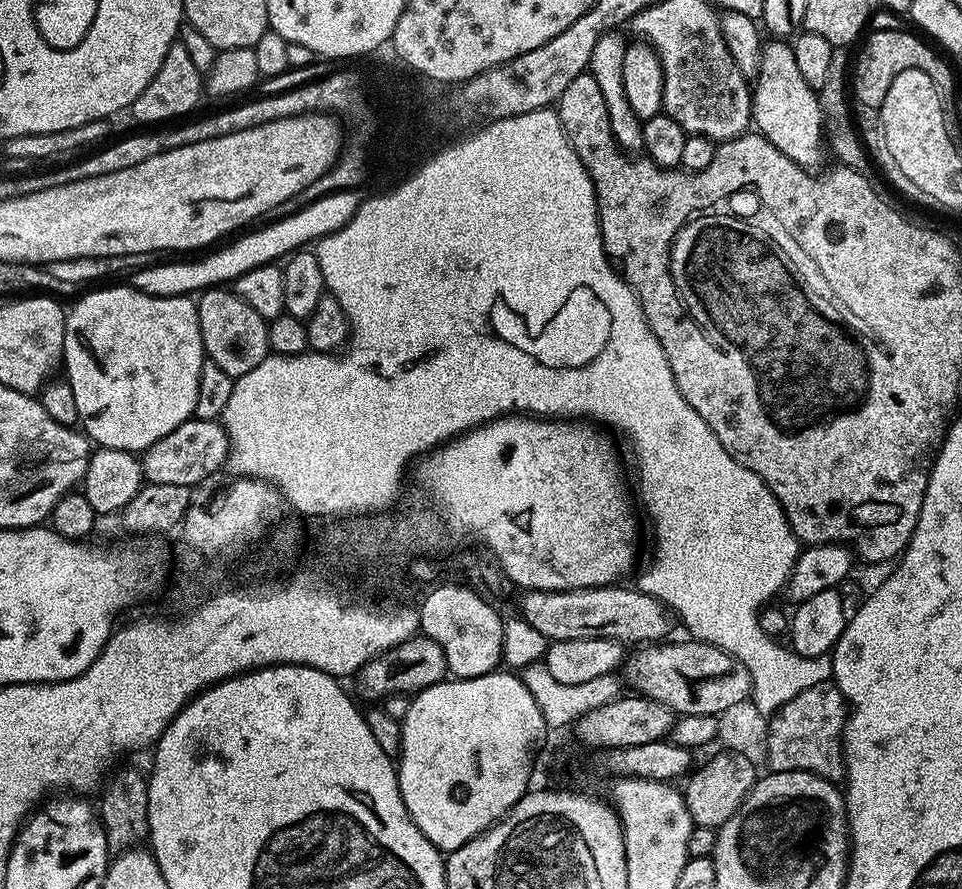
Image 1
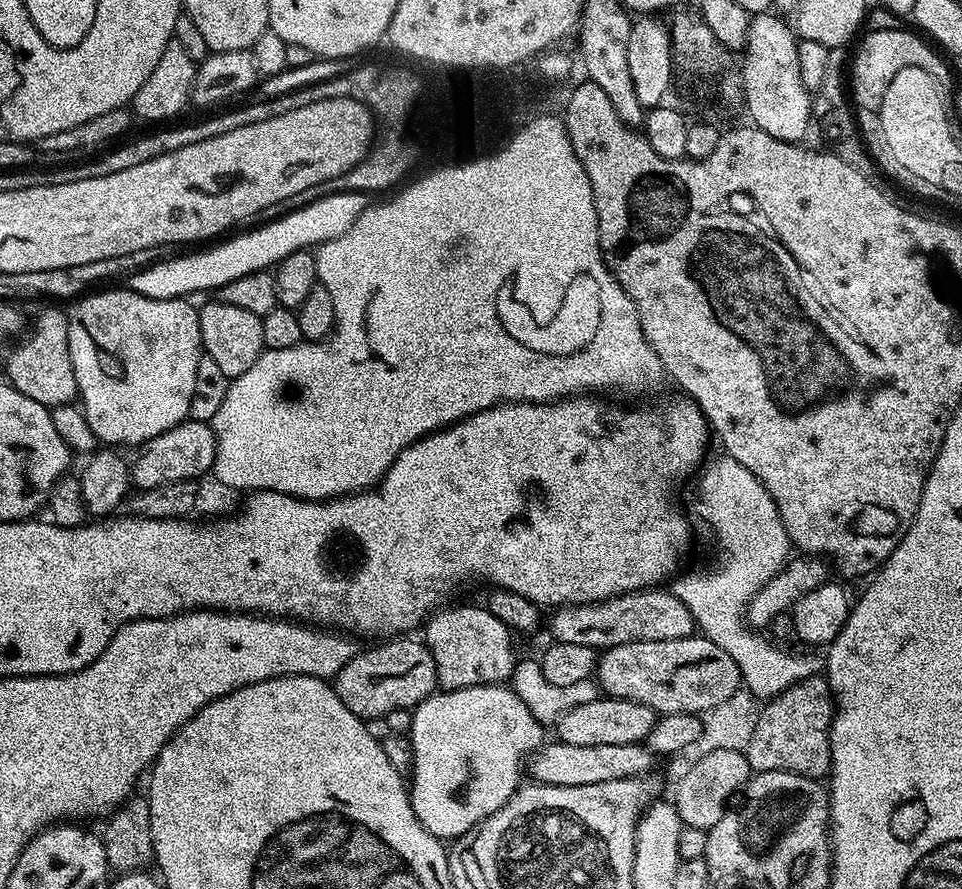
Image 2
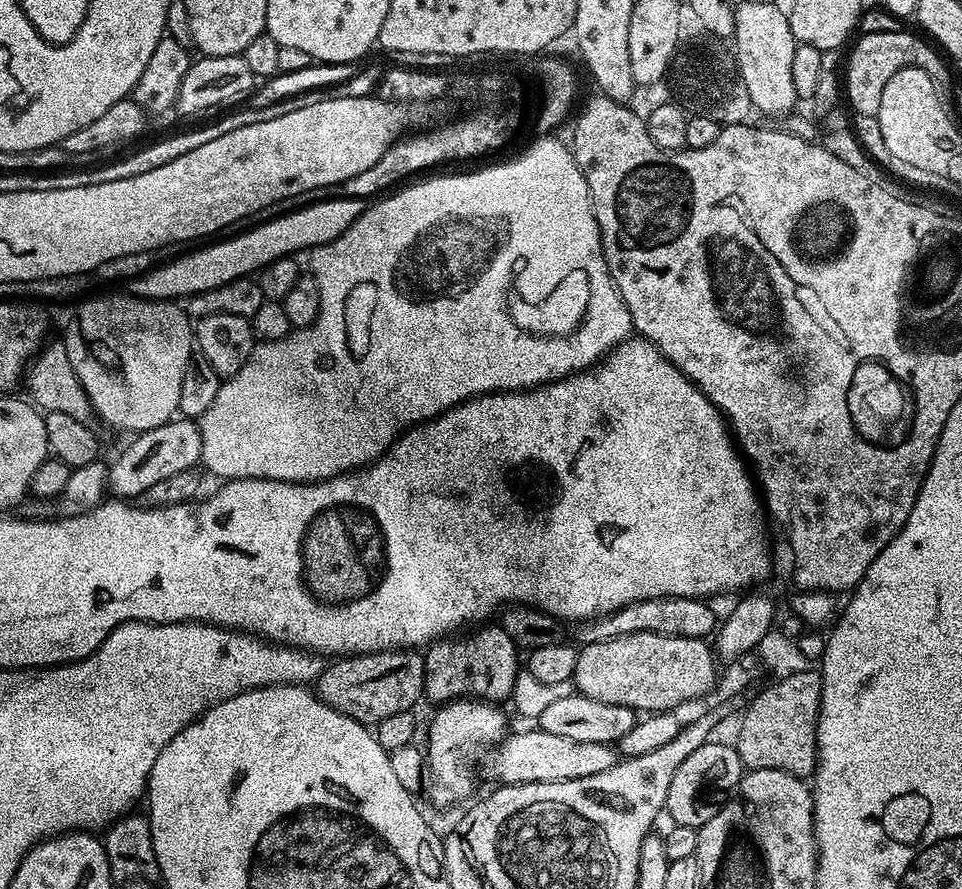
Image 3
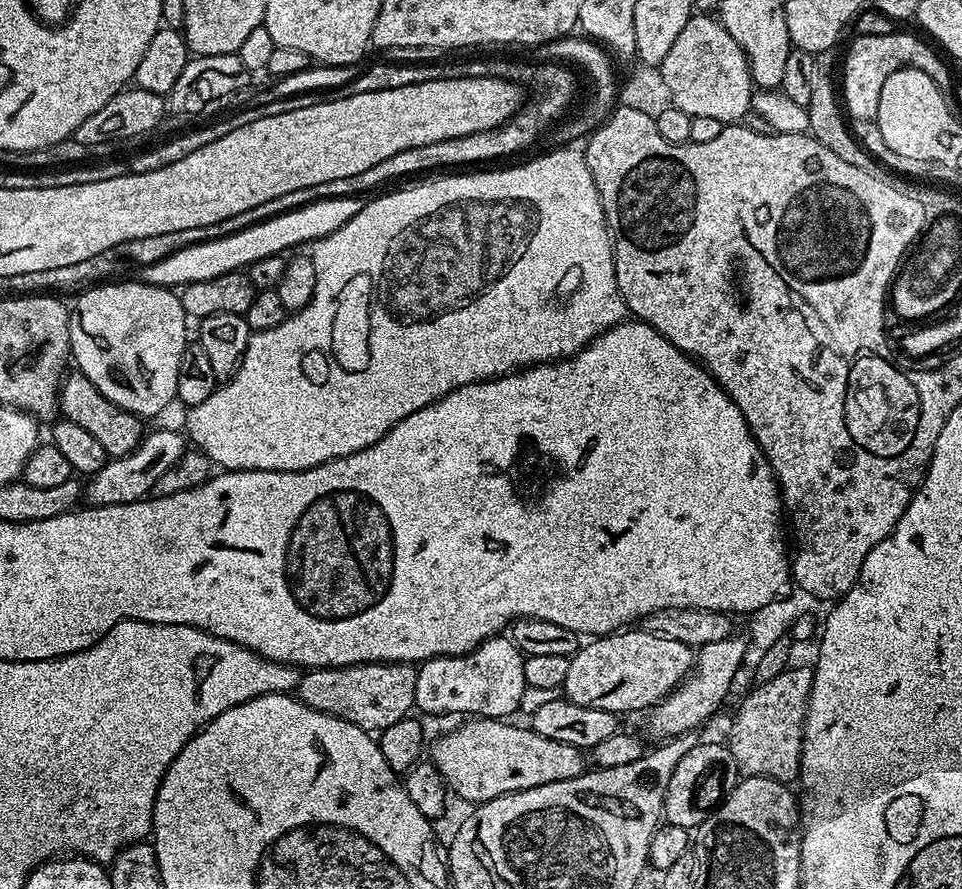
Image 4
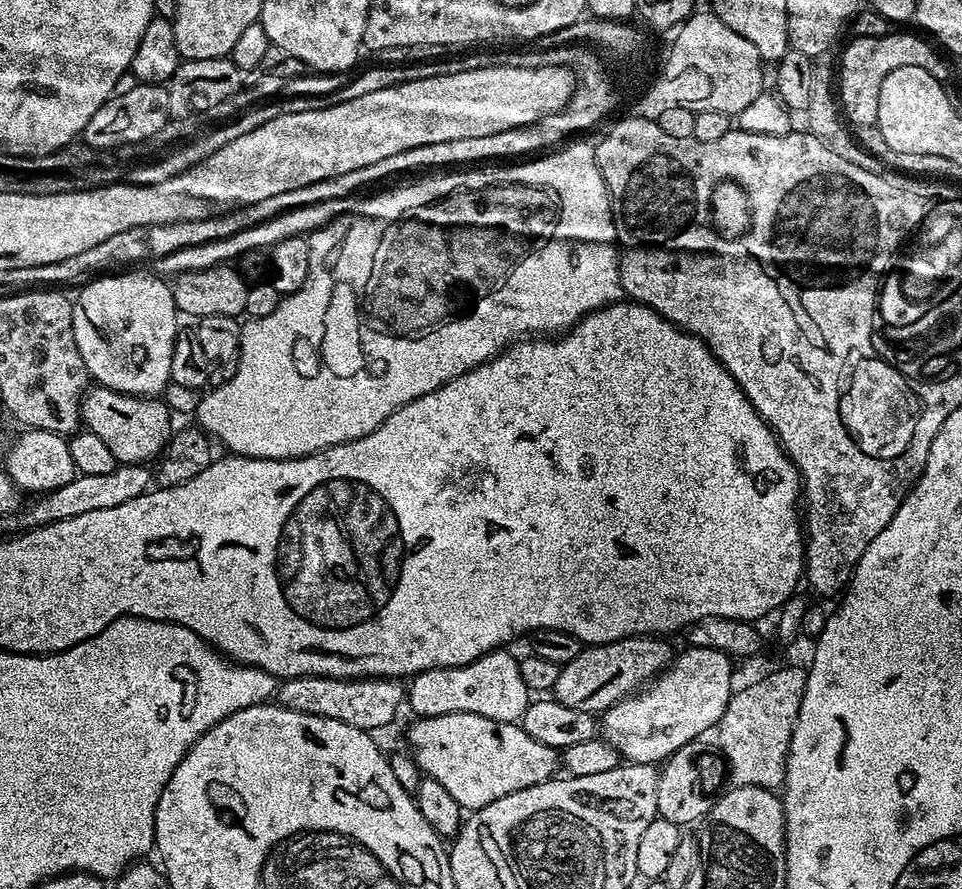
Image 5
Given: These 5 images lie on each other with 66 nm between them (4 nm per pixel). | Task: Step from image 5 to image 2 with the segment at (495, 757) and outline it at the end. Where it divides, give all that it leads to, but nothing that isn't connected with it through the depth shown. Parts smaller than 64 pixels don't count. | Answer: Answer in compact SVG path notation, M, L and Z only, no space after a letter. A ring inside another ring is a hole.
M548 742L531 757L531 779L541 784L554 786L594 786L594 782L614 782L618 778L647 776L653 771L652 760L654 760L654 753L643 743L626 746L570 746L559 742L553 742L553 744Z

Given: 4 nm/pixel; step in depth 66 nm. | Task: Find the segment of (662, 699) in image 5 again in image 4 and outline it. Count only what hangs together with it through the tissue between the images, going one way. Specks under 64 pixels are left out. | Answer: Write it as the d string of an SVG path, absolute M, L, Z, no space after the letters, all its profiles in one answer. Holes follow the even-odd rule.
M733 634L722 642L710 642L698 649L694 656L694 671L681 682L680 687L675 688L669 696L661 700L655 708L647 713L648 732L656 739L656 742L667 742L674 736L681 736L683 732L696 732L699 724L704 724L723 704L728 700L731 679L736 671L743 669L743 656L747 652L748 640L743 635Z

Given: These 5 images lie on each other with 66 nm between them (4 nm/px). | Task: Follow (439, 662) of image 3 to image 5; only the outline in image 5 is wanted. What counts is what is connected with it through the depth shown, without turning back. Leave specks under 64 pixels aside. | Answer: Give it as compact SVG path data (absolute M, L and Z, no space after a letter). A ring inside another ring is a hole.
M508 650L490 651L466 666L431 668L425 672L419 672L418 675L411 677L406 688L407 707L412 707L416 711L415 715L420 718L442 714L482 714L494 718L494 722L499 724L515 724L529 703L530 693L526 682L522 682L520 661L515 655L512 657Z

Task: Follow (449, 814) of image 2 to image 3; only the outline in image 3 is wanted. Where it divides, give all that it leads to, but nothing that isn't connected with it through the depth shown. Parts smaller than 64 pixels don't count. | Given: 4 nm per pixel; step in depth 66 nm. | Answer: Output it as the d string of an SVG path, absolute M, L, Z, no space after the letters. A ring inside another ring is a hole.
M461 698L451 701L443 706L435 709L436 713L432 716L432 725L428 728L428 748L426 747L426 776L430 781L430 792L432 788L432 800L438 807L444 808L447 804L460 804L463 800L468 800L472 796L472 791L476 788L476 780L472 777L472 767L476 764L476 756L480 756L488 747L499 745L500 741L505 739L506 731L504 732L504 716L499 712L497 705L492 702L485 702L479 698Z

